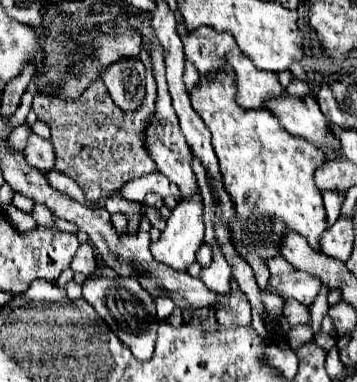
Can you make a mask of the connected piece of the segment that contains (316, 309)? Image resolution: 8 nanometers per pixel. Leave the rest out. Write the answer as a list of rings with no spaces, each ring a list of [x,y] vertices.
[[[321,285],[321,289],[314,302],[309,307],[310,317],[312,319],[312,333],[317,334],[321,330],[321,322],[327,315],[329,305],[327,303],[327,289],[325,285]]]

